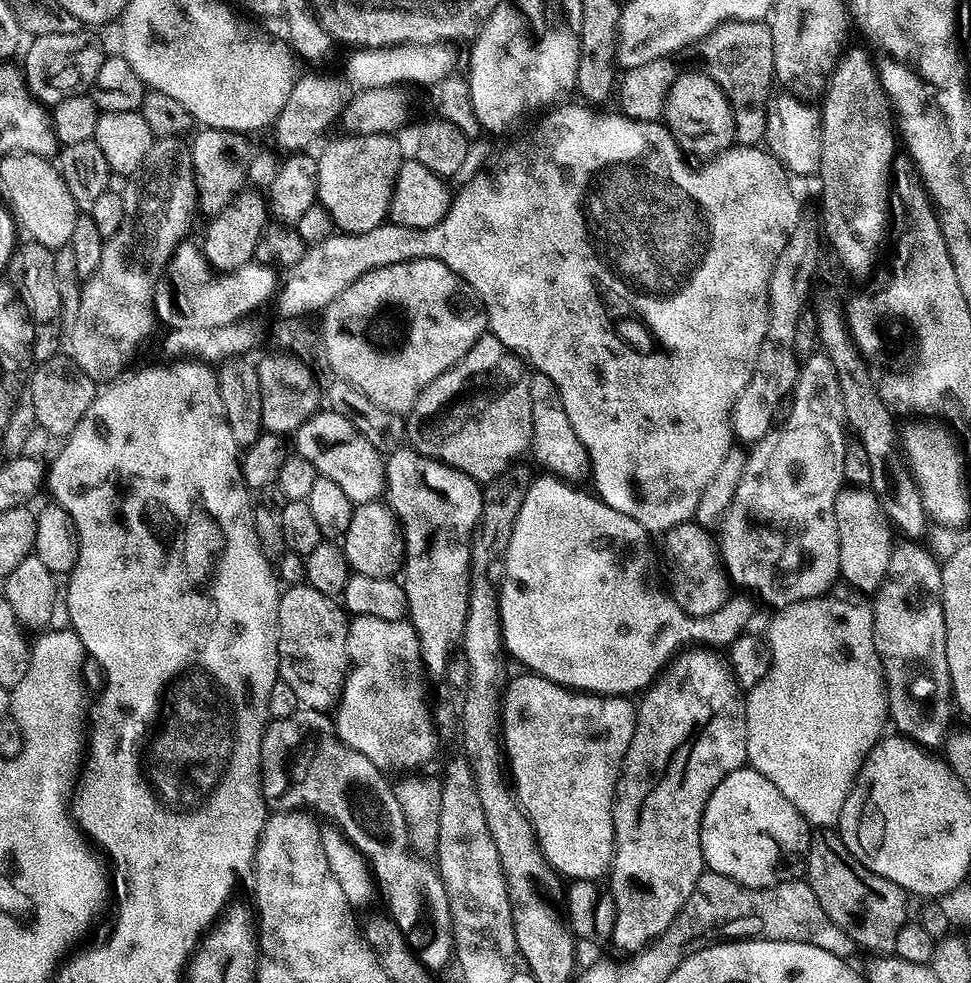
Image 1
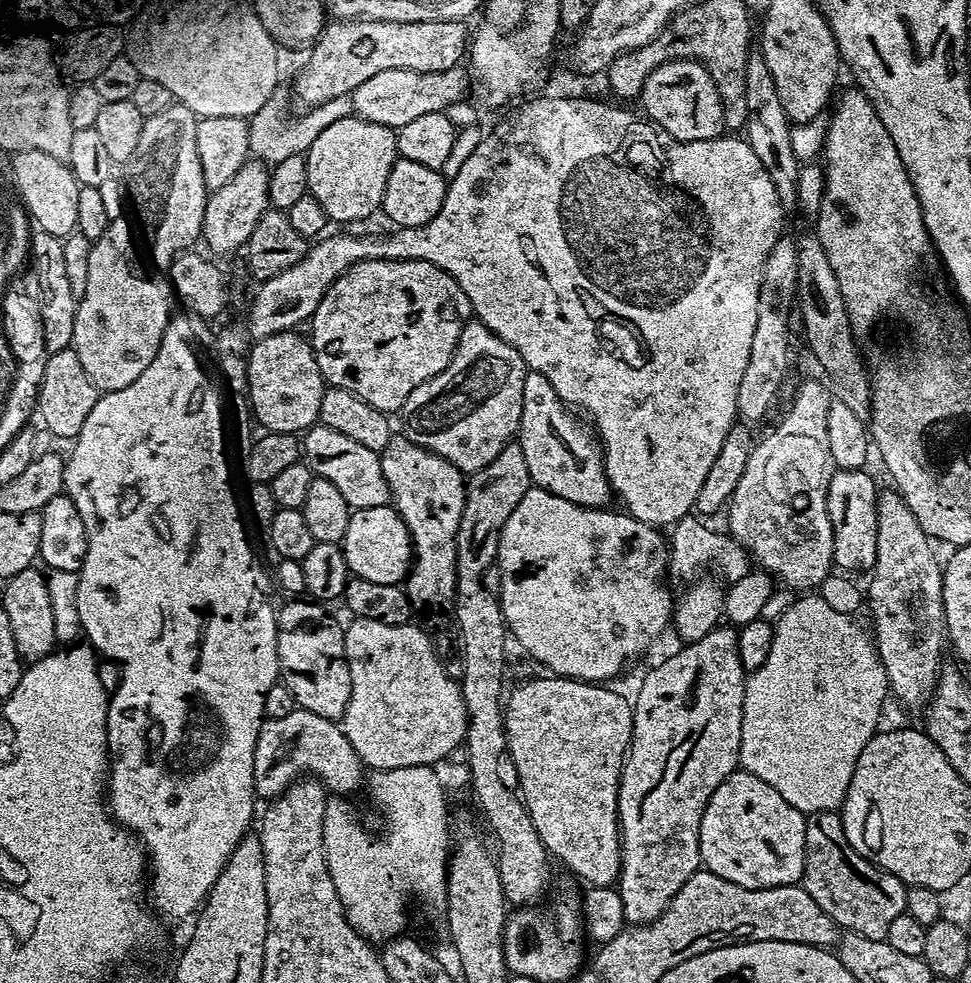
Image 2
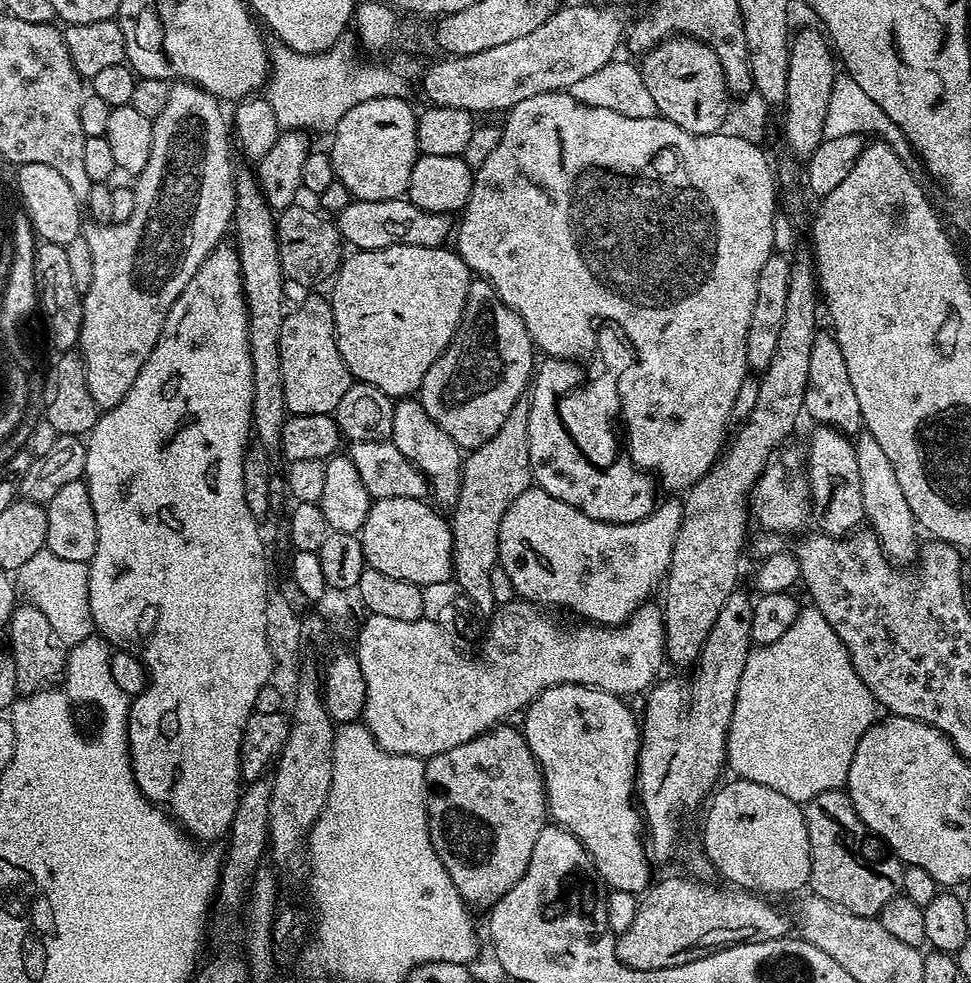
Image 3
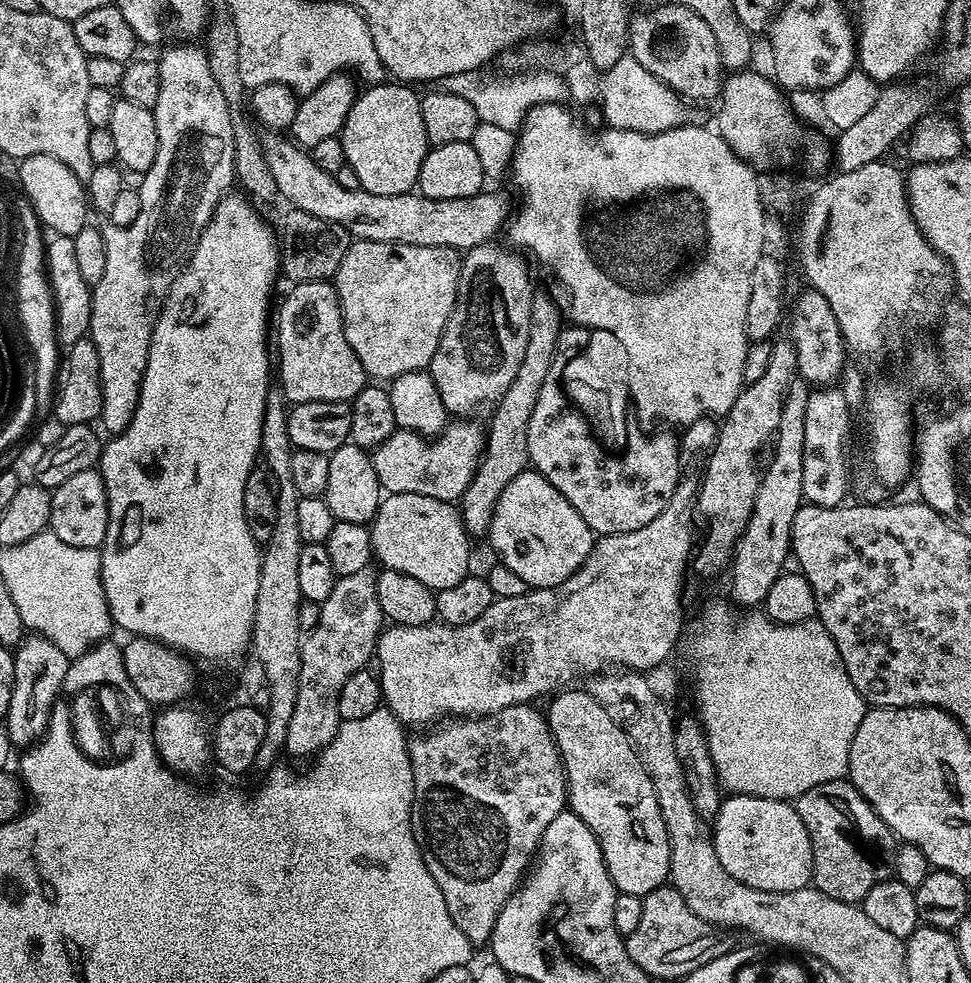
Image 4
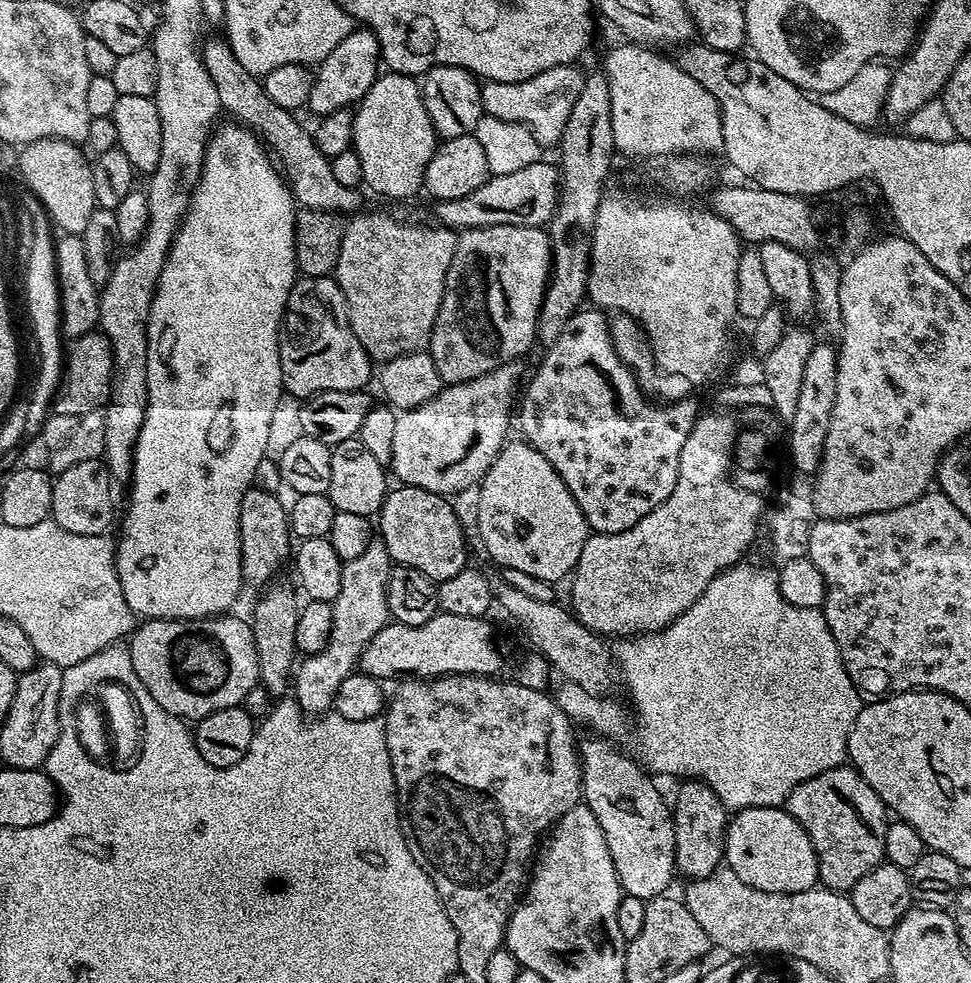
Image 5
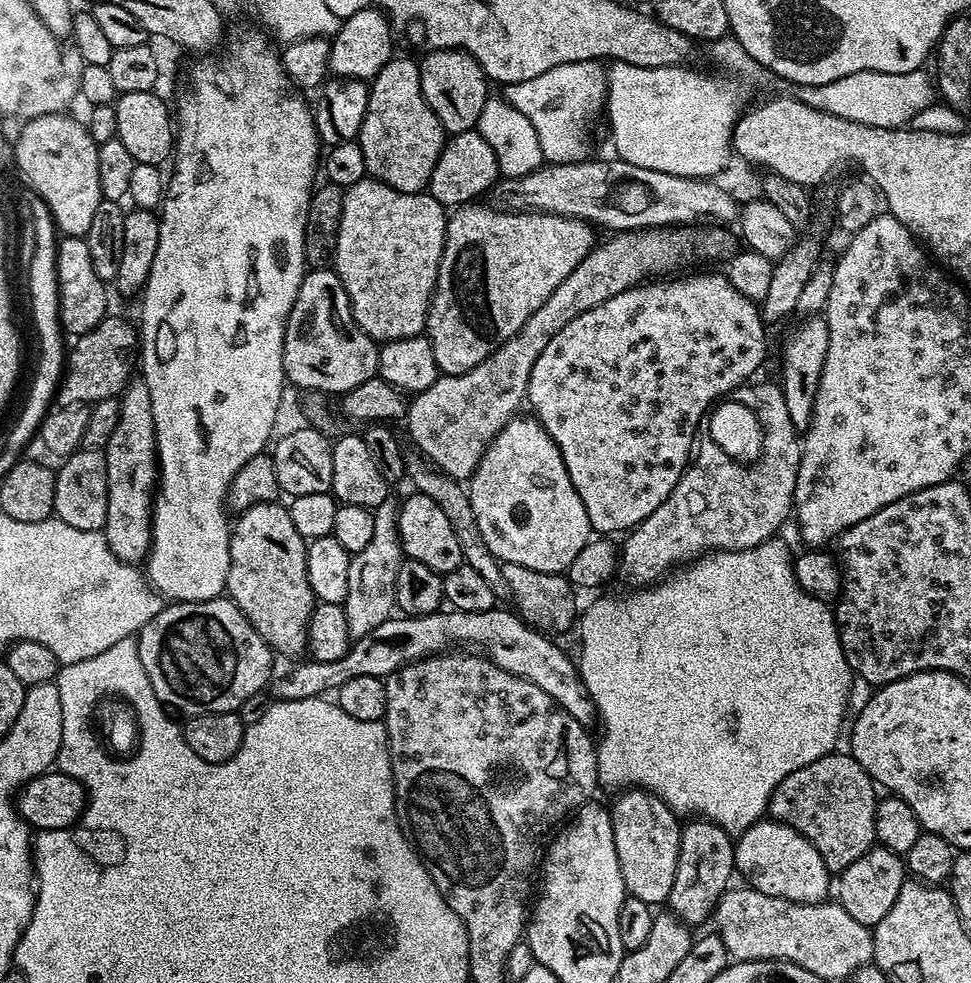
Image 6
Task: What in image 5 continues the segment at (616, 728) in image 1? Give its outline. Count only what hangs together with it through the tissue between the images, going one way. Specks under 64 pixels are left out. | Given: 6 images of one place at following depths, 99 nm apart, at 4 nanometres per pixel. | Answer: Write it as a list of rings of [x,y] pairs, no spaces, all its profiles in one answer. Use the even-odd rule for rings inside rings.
[[[581,739],[578,744],[582,765],[582,800],[588,804],[602,826],[621,889],[627,895],[647,902],[656,896],[665,895],[671,889],[668,887],[672,884],[672,876],[677,875],[672,810],[669,801],[664,801],[663,794],[656,789],[652,781],[655,779],[629,753],[628,757],[626,753],[619,752],[609,739],[599,739]]]

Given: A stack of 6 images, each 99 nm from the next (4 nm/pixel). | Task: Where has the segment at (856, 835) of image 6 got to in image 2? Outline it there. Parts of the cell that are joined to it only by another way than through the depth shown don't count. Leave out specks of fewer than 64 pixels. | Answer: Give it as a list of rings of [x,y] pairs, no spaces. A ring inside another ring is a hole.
[[[839,811],[807,813],[804,825],[806,846],[802,887],[822,910],[826,910],[837,928],[866,938],[887,940],[894,918],[905,915],[908,888],[897,876],[882,870],[850,846]]]

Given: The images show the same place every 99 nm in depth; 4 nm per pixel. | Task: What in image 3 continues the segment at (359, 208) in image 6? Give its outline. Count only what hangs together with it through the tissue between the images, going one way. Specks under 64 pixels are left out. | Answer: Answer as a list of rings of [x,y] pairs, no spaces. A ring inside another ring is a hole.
[[[399,244],[369,252],[353,251],[331,281],[330,295],[338,354],[342,354],[342,362],[346,362],[353,381],[378,386],[378,390],[393,398],[419,393],[426,370],[444,353],[460,325],[469,283],[466,262],[448,246],[427,248]]]

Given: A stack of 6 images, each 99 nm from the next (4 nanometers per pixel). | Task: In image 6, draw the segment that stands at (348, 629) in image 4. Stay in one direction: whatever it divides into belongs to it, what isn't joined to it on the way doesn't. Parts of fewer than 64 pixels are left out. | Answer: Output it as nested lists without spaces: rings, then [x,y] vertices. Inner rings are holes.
[[[389,498],[375,508],[374,534],[366,545],[366,550],[355,553],[350,562],[350,590],[344,599],[346,624],[350,626],[350,634],[355,638],[370,634],[382,622],[393,619],[396,607],[396,583],[398,570],[406,557],[400,545],[400,531],[396,525],[398,504]]]

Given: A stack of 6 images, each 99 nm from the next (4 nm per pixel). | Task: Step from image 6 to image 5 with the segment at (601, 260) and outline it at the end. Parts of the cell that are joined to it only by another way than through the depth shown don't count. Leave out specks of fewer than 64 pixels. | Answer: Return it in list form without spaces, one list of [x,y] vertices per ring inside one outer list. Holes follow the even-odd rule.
[[[516,362],[503,364],[490,370],[490,374],[482,374],[482,378],[474,378],[465,384],[441,387],[440,393],[422,406],[403,409],[396,418],[391,475],[395,479],[397,476],[401,485],[409,484],[449,498],[455,497],[455,492],[464,492],[467,488],[475,489],[509,439],[508,427],[511,424],[513,427],[514,424],[514,405],[521,387],[520,366]]]

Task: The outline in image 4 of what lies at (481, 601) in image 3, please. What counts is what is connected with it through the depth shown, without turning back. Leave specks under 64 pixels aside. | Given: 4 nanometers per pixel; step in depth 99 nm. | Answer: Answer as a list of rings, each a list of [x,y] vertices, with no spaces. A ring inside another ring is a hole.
[[[533,295],[530,338],[527,339],[522,363],[518,366],[518,374],[514,374],[514,382],[511,382],[506,388],[506,394],[502,394],[492,408],[494,409],[492,421],[487,421],[486,424],[486,439],[484,450],[480,453],[480,465],[476,468],[470,486],[466,486],[464,495],[458,501],[460,516],[464,519],[469,537],[483,537],[487,533],[494,514],[494,506],[502,490],[506,490],[506,486],[510,486],[510,482],[514,482],[514,478],[518,478],[518,474],[522,474],[529,467],[530,414],[534,414],[534,405],[538,403],[538,394],[542,394],[543,382],[552,372],[559,338],[566,328],[563,319],[565,320],[565,317],[562,315],[561,305],[559,308],[548,296]]]

